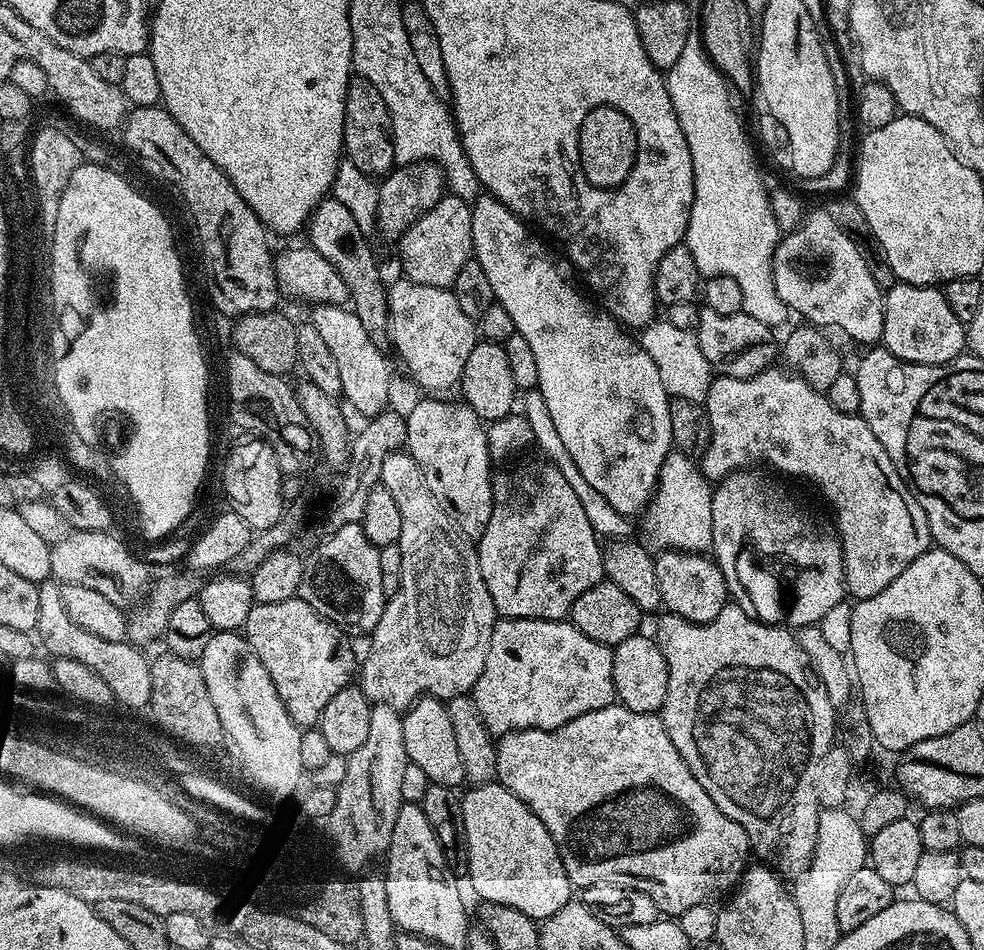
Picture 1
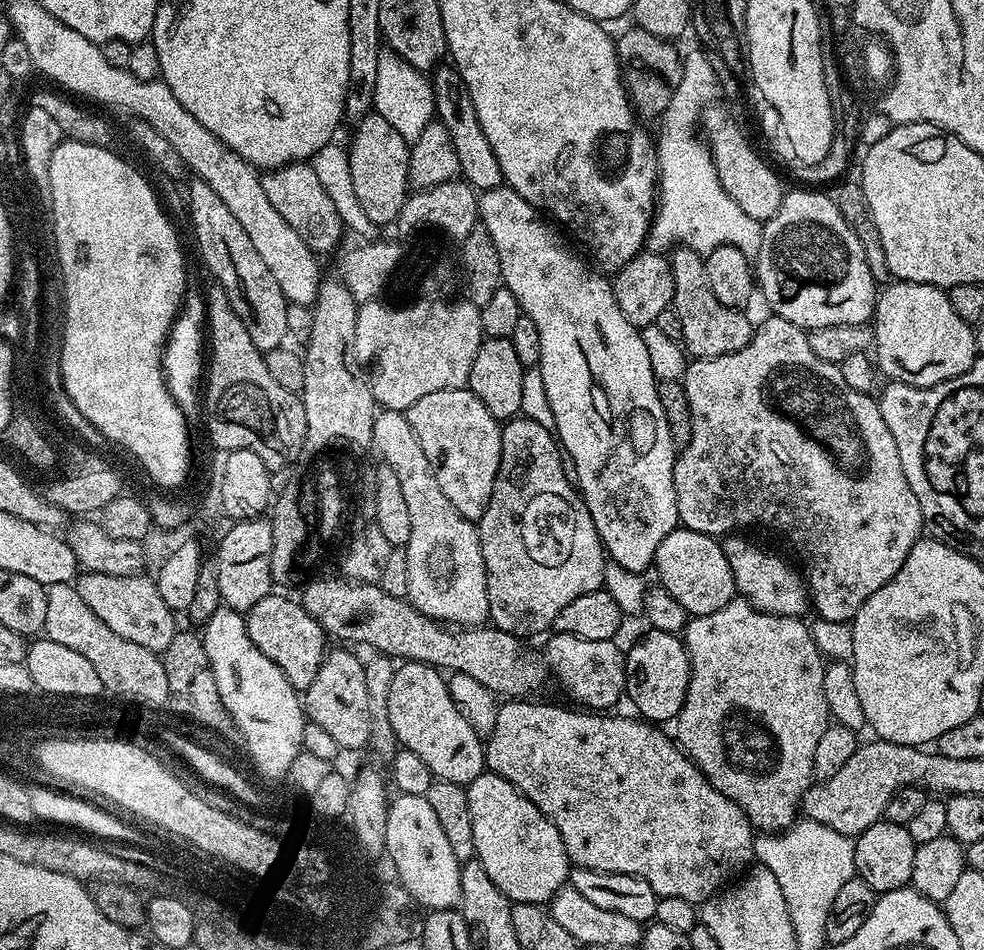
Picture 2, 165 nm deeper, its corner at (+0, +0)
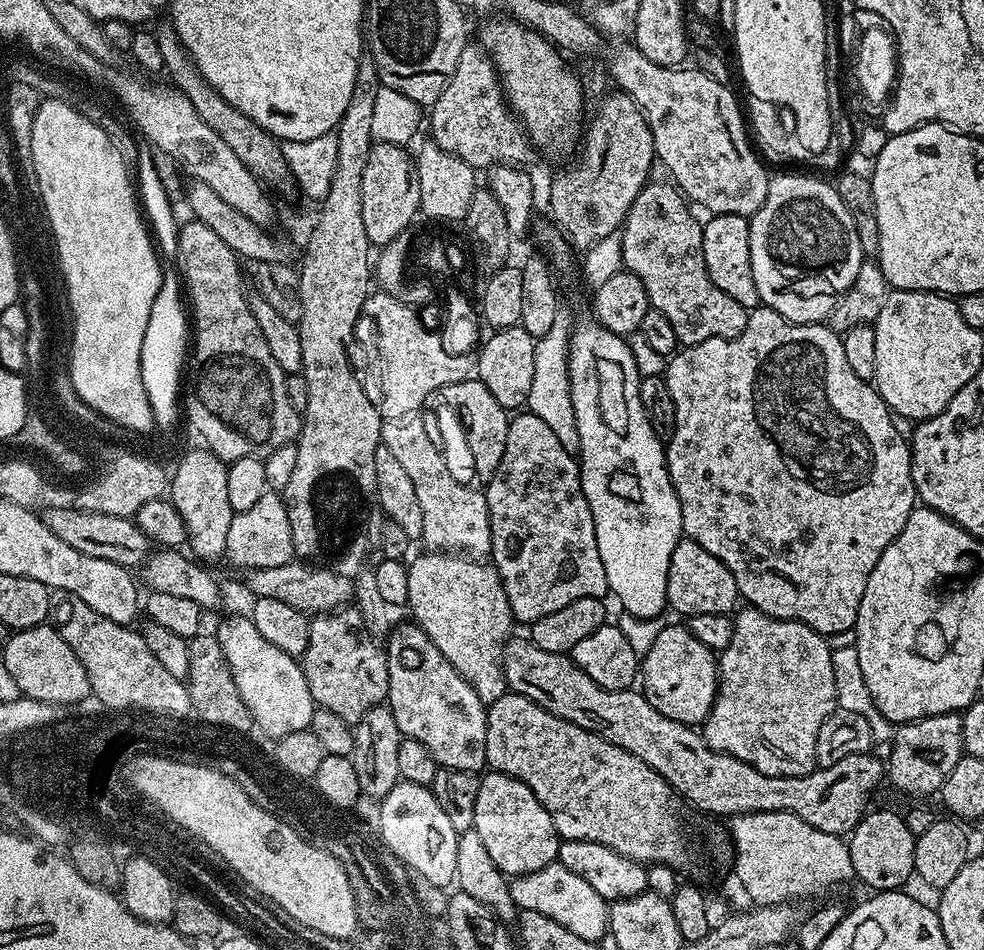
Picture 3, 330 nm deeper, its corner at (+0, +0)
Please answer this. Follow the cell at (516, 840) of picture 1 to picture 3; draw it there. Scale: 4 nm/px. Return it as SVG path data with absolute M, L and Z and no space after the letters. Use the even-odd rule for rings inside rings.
M489 771L487 775L480 776L478 802L474 802L472 827L482 837L482 842L486 846L490 858L494 858L494 866L498 866L498 870L502 870L505 876L515 878L534 874L546 866L557 863L561 838L554 830L554 822L550 822L550 814L546 814L542 802L538 802L538 798L534 798L531 790L512 776L494 771Z

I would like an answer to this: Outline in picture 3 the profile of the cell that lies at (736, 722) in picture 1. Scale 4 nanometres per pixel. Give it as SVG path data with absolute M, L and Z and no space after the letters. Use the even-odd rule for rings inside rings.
M744 606L735 613L732 620L730 646L726 646L726 650L722 650L718 654L718 671L720 685L716 688L716 697L712 703L710 714L705 718L702 725L704 741L716 752L730 754L734 758L754 766L754 770L762 770L762 774L770 774L771 776L809 776L809 774L816 771L818 767L816 763L818 730L822 730L822 722L826 722L826 718L837 711L832 649L828 647L827 639L821 636L819 632L815 632L810 626L806 626L797 620L779 620L766 615L765 612L758 611L757 608Z

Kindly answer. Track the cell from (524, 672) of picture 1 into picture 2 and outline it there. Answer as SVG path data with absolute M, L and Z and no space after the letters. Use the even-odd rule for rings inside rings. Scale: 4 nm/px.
M556 632L549 635L548 640L548 660L547 667L551 675L556 676L556 680L577 700L577 705L583 706L588 710L612 710L616 703L619 702L620 696L625 695L624 691L624 658L625 649L619 648L616 640L591 640L590 638L578 638L565 632Z

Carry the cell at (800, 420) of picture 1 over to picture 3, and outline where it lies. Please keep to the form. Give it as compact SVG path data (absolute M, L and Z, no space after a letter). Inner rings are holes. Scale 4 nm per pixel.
M763 306L753 308L748 314L746 330L742 330L742 334L738 334L738 338L733 340L706 338L706 342L698 342L691 346L681 347L667 361L663 378L670 390L670 398L674 398L676 425L674 426L674 434L666 442L666 455L668 457L670 482L678 494L678 502L682 510L683 535L687 539L698 542L698 546L702 546L702 550L710 550L710 554L714 554L714 558L718 558L718 562L722 562L726 566L726 570L730 570L730 574L734 574L734 582L740 591L740 600L745 605L757 608L758 611L765 612L766 615L773 616L779 620L797 620L802 622L806 626L810 626L815 632L819 632L825 638L834 634L842 634L842 630L855 628L856 619L858 618L858 606L862 602L862 594L866 594L866 582L870 582L870 574L873 572L874 566L878 566L878 558L882 558L882 550L886 550L886 546L890 546L890 542L894 542L894 538L898 538L898 534L902 534L902 526L906 526L913 508L917 507L918 497L916 495L916 487L912 481L912 449L909 441L904 439L902 434L898 434L894 430L893 423L891 422L893 411L888 407L887 402L880 397L875 387L869 381L858 378L858 374L854 374L854 370L850 370L850 366L846 362L846 350L844 349L841 333L832 331L827 323L824 322L795 324L792 320L784 320L782 314L778 314L773 308Z

